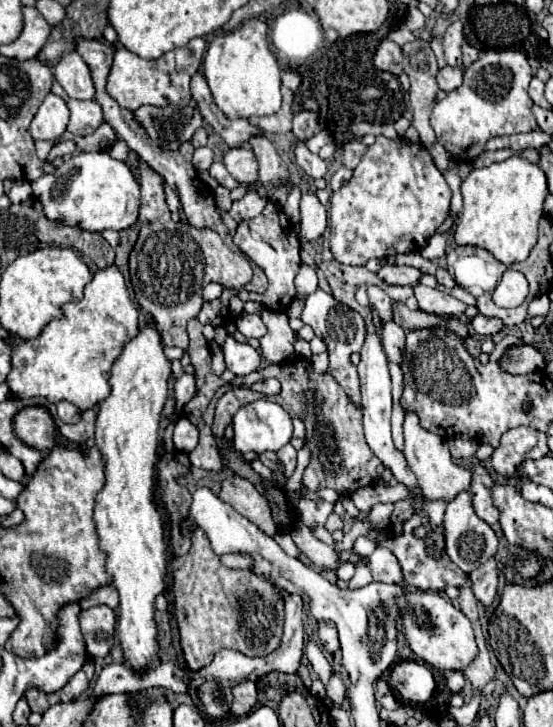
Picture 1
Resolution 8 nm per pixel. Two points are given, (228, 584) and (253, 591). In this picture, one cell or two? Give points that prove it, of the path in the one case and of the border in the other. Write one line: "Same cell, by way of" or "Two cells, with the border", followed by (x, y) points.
Same cell, by way of (239, 592)

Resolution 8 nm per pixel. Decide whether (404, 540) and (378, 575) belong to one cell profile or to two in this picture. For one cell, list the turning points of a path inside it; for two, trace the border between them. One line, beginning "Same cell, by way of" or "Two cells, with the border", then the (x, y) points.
Two cells, with the border (376, 546), (386, 547), (387, 549), (390, 549), (393, 552), (393, 555), (395, 555), (396, 560), (399, 560), (399, 565), (404, 575), (403, 583)

